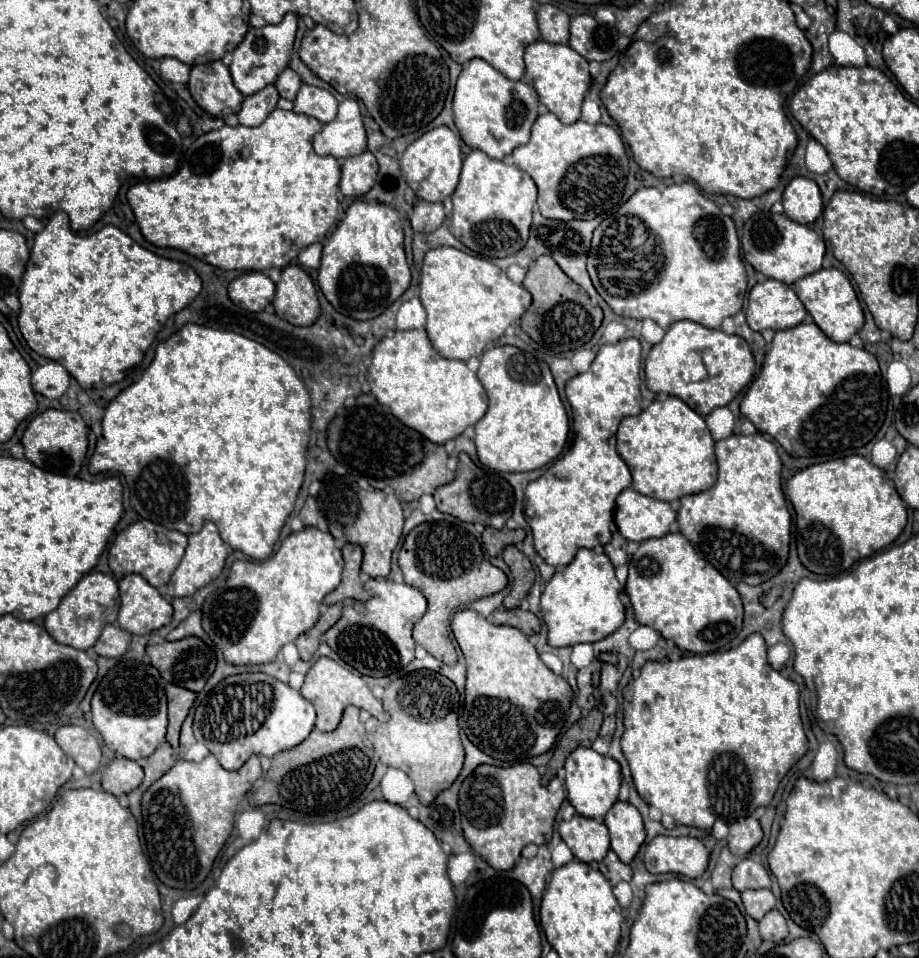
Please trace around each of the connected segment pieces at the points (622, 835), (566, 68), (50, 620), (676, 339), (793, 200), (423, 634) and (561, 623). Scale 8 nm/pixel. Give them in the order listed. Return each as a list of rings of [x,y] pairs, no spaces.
[[[616,802],[604,816],[604,824],[610,830],[612,850],[624,864],[630,864],[646,838],[640,812],[628,802]]]
[[[544,40],[528,44],[524,52],[525,73],[522,80],[532,80],[540,102],[558,116],[564,124],[574,124],[580,118],[580,108],[584,94],[590,86],[590,74],[588,74],[588,62],[586,58],[578,56],[570,46],[566,44],[548,44]]]
[[[92,570],[86,576],[82,576],[80,582],[62,598],[60,606],[46,616],[44,626],[56,642],[74,646],[78,650],[88,650],[98,640],[102,628],[106,624],[116,622],[118,608],[120,608],[120,592],[116,580],[110,574]]]
[[[692,320],[674,322],[666,330],[666,336],[662,338],[662,342],[650,350],[646,364],[644,364],[646,386],[652,392],[664,392],[664,394],[676,396],[676,398],[684,400],[690,408],[694,408],[694,412],[698,412],[700,416],[710,414],[718,406],[726,406],[746,384],[752,382],[754,372],[756,372],[756,364],[754,364],[750,346],[744,338],[730,336],[722,330],[710,330],[710,328],[706,328],[698,322],[692,322]]]
[[[804,176],[794,178],[786,186],[782,194],[782,204],[786,216],[798,224],[814,224],[824,208],[818,184]]]
[[[426,522],[416,526],[404,540],[398,554],[398,564],[404,574],[404,582],[418,588],[426,600],[426,614],[414,624],[414,640],[426,648],[434,658],[448,666],[456,664],[456,650],[450,642],[450,614],[478,598],[496,594],[508,584],[506,574],[492,566],[478,544],[478,540],[458,524],[450,522]]]
[[[580,548],[576,558],[562,570],[556,572],[550,582],[546,584],[542,592],[542,618],[548,628],[548,644],[554,648],[564,648],[564,646],[576,646],[576,644],[594,644],[612,632],[616,632],[624,624],[624,604],[622,604],[622,586],[618,584],[614,576],[614,566],[610,564],[606,554],[596,554],[594,550]]]

